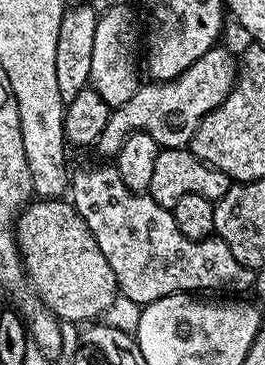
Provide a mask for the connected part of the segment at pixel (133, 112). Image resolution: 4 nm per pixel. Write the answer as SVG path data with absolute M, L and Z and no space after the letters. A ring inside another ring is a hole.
M224 44L211 46L209 50L180 77L170 82L149 81L149 86L141 85L126 104L113 109L108 118L106 128L100 134L98 147L104 154L115 156L122 144L131 134L143 132L154 136L161 148L184 148L191 143L194 132L198 132L198 124L214 108L230 96L232 85L236 82L238 58L224 47Z

